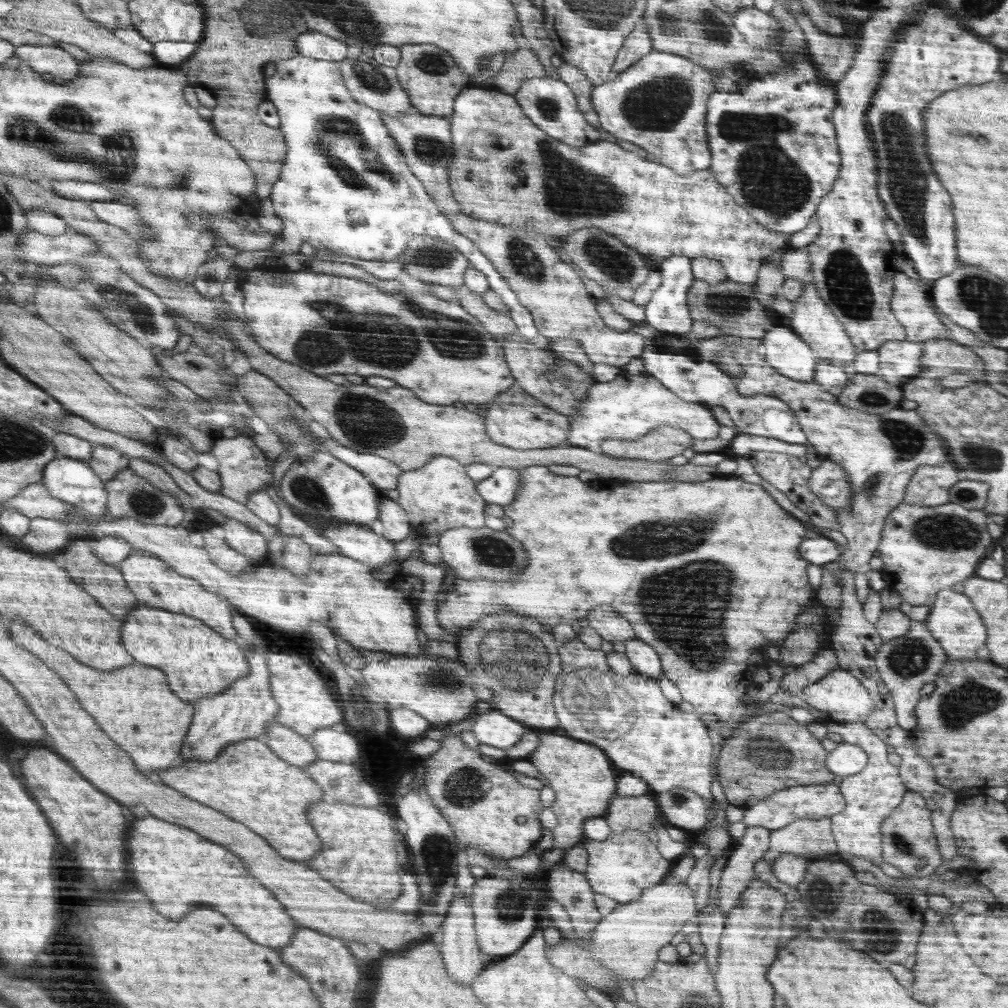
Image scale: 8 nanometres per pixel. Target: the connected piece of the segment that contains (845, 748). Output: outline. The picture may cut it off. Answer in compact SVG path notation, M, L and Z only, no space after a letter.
M842 742L831 750L826 764L836 775L847 777L862 771L867 766L868 759L869 756L863 748Z

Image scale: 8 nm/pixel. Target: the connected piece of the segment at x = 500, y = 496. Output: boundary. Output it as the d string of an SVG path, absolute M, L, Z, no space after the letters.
M502 467L482 482L475 482L479 495L490 504L509 505L518 499L519 489L524 482L523 468Z

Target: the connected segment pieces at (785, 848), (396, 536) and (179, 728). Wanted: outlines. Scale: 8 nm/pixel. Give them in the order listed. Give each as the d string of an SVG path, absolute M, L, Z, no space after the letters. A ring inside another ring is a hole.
M830 817L819 820L798 818L788 826L771 832L770 848L764 853L763 859L772 863L790 852L812 861L815 856L836 852L837 843L834 842Z
M383 494L380 498L379 518L376 528L382 530L384 532L382 536L389 541L404 540L408 536L411 526L407 515L400 503Z
M12 620L12 634L16 642L38 654L52 670L64 676L68 686L80 698L84 708L96 717L100 726L124 749L129 752L139 769L146 775L167 771L183 763L183 750L191 726L195 723L194 702L184 700L171 687L171 681L161 668L144 666L140 662L120 672L102 672L76 660L70 652L44 640L36 628Z

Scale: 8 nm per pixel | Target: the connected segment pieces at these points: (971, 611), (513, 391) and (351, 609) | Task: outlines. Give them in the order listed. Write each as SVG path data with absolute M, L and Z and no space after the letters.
M947 589L938 593L930 607L930 616L926 620L927 628L930 629L939 644L946 649L948 660L976 659L977 650L987 644L986 636L989 633L986 622L983 621L982 614L975 608L971 597L955 592L954 589Z
M520 386L507 388L496 396L495 400L486 405L484 417L487 418L488 435L493 441L508 445L510 448L533 449L552 448L567 443L570 438L570 419L542 402L534 400Z
M110 514L102 519L96 527L95 532L99 537L117 536L128 539L136 550L146 551L152 555L159 556L162 560L168 561L180 574L199 580L206 588L218 593L238 610L244 613L249 619L258 618L262 622L268 622L276 626L276 630L284 630L290 633L306 634L309 636L309 626L318 622L322 626L332 628L332 632L338 635L354 647L376 652L390 652L394 655L418 655L423 653L416 634L416 618L410 599L406 598L400 588L386 586L386 582L380 582L372 576L372 570L368 564L362 564L358 560L352 560L348 556L340 556L340 553L315 554L311 558L311 570L307 575L297 577L282 565L276 565L268 557L262 558L253 567L246 569L239 575L224 570L216 561L211 559L208 549L203 546L199 539L199 533L190 521L184 522L182 526L166 526L159 524L144 524L132 517L120 517L114 519Z

